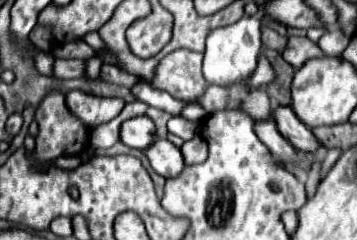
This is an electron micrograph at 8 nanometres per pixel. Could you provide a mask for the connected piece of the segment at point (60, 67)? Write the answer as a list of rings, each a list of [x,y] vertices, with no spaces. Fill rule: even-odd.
[[[60,59],[52,65],[54,79],[76,79],[84,75],[84,63],[76,59]]]

